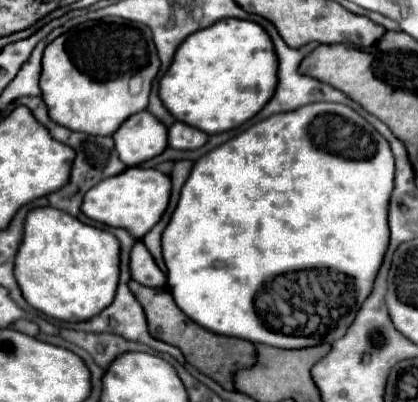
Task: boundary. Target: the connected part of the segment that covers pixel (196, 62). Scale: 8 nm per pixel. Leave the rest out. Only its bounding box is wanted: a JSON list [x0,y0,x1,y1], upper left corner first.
[158,19,276,135]

